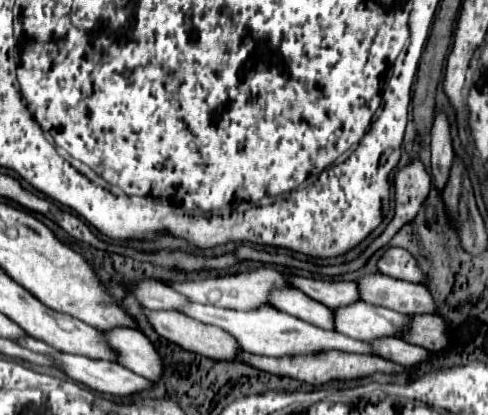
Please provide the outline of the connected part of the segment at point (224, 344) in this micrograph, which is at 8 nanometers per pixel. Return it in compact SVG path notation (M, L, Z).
M142 310L152 328L166 340L182 346L188 352L196 352L214 360L236 360L238 344L230 334L216 326L192 322L176 310Z

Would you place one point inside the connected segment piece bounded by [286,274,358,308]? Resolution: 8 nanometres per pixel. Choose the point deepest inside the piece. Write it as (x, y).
(332, 294)

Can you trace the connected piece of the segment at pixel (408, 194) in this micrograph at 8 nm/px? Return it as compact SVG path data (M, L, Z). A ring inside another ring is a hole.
M414 158L404 168L400 168L394 176L394 202L396 202L394 218L370 248L384 246L392 238L392 234L396 234L406 222L410 222L416 210L422 208L422 202L428 196L428 190L430 190L430 176L424 170L424 164L420 158Z

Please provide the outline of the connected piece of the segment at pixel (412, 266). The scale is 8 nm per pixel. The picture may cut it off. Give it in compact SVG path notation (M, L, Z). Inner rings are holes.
M388 248L382 258L378 260L378 270L386 276L408 280L408 282L422 282L422 272L418 270L412 254L402 248Z

